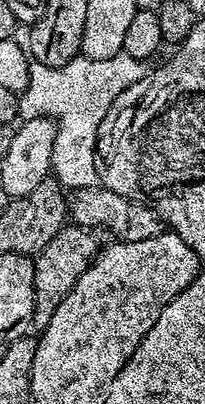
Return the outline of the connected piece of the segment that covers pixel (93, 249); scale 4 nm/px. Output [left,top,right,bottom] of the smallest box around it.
[31,224,105,331]

